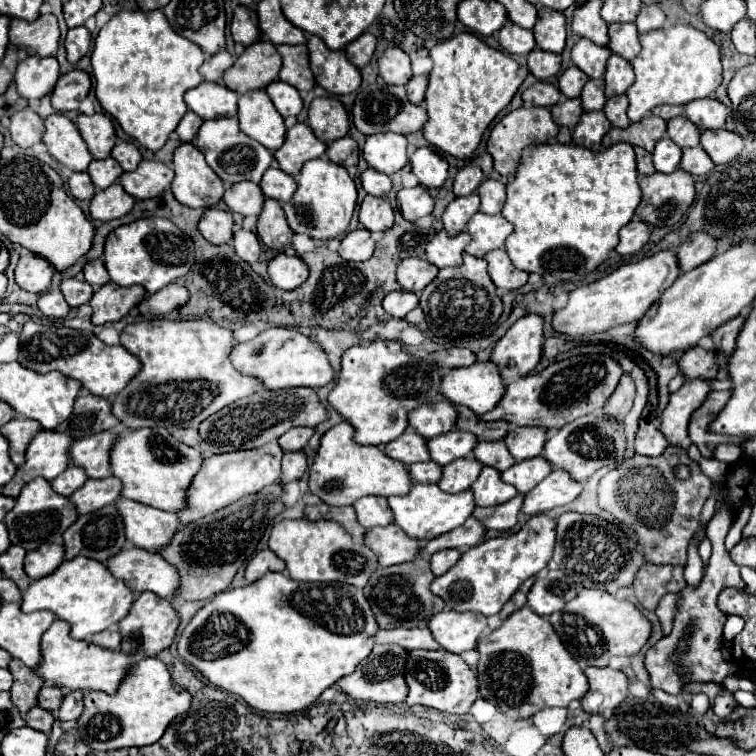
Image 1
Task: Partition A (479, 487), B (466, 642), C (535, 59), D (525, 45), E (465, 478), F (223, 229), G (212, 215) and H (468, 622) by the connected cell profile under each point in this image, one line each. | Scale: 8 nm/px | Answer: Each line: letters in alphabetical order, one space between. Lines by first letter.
A
B H
C
D
E
F G

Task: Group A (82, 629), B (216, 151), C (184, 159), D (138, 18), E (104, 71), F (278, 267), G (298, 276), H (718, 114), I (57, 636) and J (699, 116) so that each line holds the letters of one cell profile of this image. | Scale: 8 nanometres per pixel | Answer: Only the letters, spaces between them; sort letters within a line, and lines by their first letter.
A
B
C
D E
F G
H J
I

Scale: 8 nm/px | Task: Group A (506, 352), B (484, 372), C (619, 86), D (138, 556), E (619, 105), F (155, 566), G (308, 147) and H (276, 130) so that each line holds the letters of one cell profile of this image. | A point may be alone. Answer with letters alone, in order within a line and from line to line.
A
B
C
D F
E
G
H

